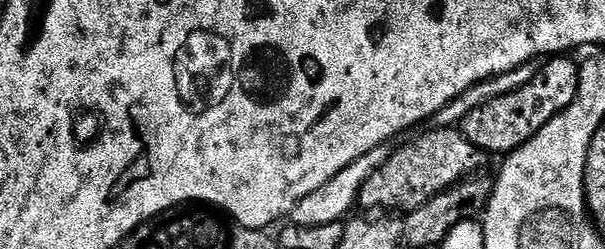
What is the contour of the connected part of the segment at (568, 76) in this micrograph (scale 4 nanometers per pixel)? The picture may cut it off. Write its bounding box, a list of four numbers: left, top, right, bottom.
[461,54,579,154]

